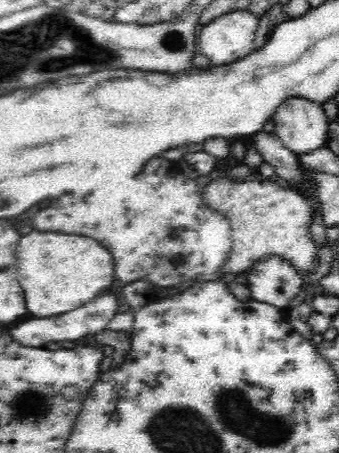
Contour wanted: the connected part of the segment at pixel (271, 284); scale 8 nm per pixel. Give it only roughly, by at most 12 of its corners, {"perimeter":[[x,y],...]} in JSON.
{"perimeter":[[279,256],[246,272],[253,301],[288,309],[303,287]]}

